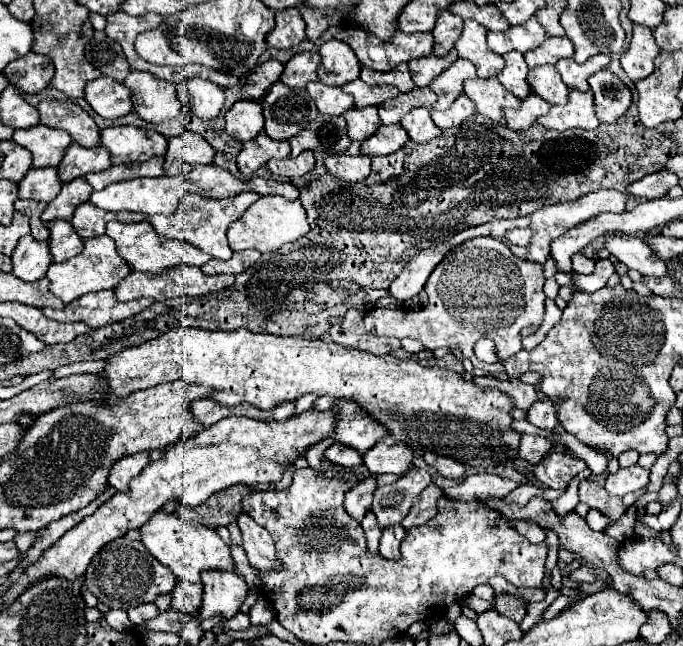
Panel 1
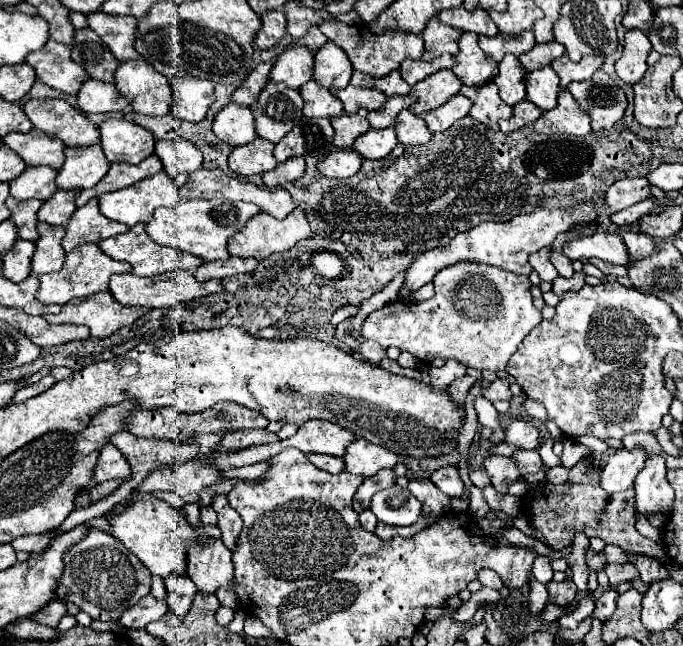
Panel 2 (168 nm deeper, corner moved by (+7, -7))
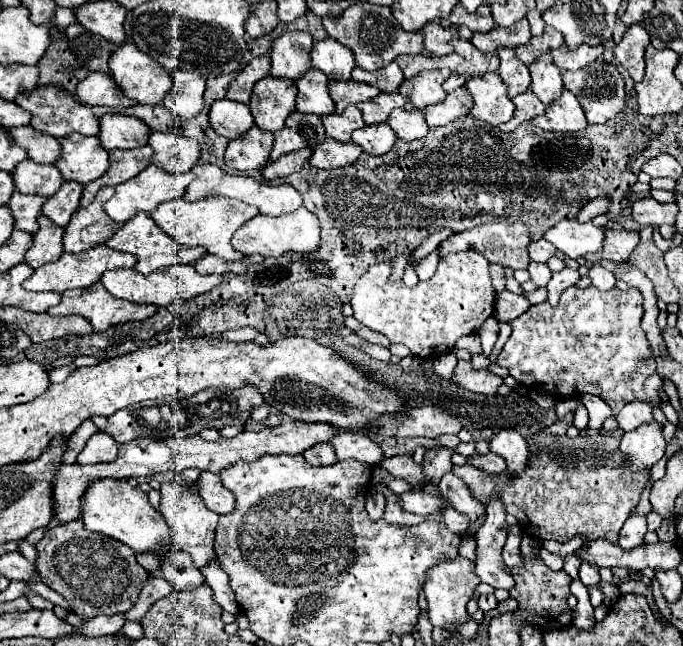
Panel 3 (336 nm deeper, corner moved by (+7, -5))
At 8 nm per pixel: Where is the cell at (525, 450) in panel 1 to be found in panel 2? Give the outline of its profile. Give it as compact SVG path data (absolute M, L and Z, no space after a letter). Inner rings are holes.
M491 455L491 457L485 459L483 467L485 467L485 471L491 475L493 487L495 487L497 493L501 493L501 495L507 493L507 485L515 483L515 481L521 477L519 467L517 467L515 459L511 459L511 457Z

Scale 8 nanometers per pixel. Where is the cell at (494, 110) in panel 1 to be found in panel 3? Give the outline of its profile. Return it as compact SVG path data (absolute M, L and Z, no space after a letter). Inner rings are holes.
M497 71L471 77L471 81L467 81L467 89L475 99L475 105L471 109L471 115L475 119L483 119L497 127L513 117L515 105L507 97L507 85L501 81Z

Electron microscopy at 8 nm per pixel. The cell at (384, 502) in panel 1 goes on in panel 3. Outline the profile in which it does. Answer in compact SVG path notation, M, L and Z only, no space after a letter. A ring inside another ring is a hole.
M425 491L403 493L401 503L403 503L405 511L417 513L417 515L431 515L435 511L441 511L441 507L443 507L443 501L437 495L431 495Z

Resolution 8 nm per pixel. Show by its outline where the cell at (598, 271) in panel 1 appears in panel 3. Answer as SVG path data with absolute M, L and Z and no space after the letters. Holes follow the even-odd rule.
M563 269L559 273L553 273L553 277L547 283L547 303L549 303L549 297L551 297L551 305L555 305L559 301L559 295L567 287L573 287L577 279L579 279L579 273L573 271L573 269ZM549 289L551 289L551 295L549 295Z

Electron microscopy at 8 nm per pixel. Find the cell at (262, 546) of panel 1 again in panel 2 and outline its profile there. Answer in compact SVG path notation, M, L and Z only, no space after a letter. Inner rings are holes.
M215 495L213 497L213 509L217 511L217 527L221 529L221 539L225 543L225 547L229 547L231 551L237 545L239 539L239 531L243 529L243 521L239 517L239 513L227 503L225 495Z

